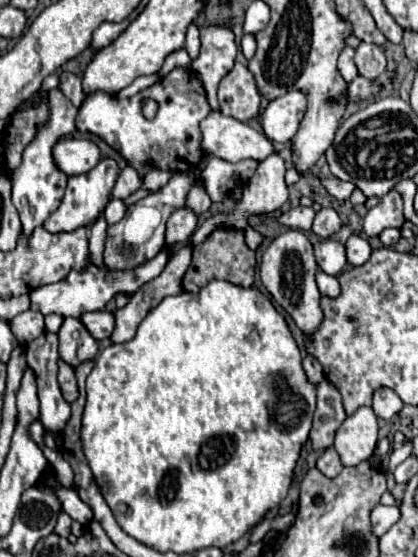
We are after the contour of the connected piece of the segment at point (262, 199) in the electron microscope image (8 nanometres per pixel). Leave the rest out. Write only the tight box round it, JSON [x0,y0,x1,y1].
[191,154,287,244]

